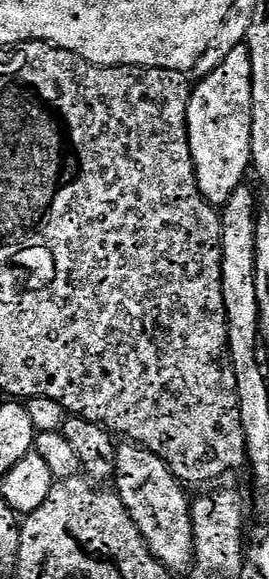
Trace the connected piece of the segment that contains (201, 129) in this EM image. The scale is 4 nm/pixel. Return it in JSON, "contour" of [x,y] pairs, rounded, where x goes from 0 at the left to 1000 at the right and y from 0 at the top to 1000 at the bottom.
{"contour":[[[881,73],[881,78],[751,135],[747,140],[729,140],[725,150],[703,161],[703,181],[695,183],[695,218],[703,219],[703,250],[710,252],[710,273],[717,285],[732,295],[732,313],[740,314],[740,328],[762,339],[766,345],[796,356],[833,356],[859,342],[859,335],[874,335],[874,328],[892,318],[914,316],[922,299],[933,290],[941,268],[933,266],[933,93],[926,81],[903,73]]]}

